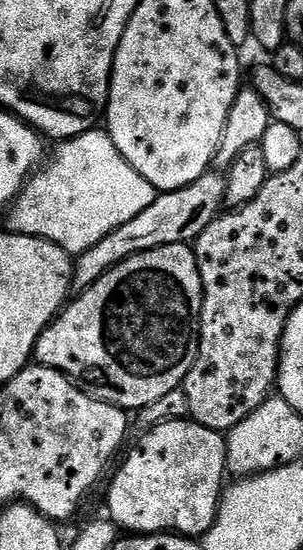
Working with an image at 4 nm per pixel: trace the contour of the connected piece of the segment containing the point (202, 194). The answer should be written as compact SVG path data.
M218 171L200 175L200 179L196 179L196 183L188 187L159 193L157 199L145 211L140 211L140 215L136 215L136 219L116 227L112 235L104 235L104 239L100 239L96 247L88 247L88 251L77 254L73 288L81 291L92 287L96 279L100 279L112 267L137 253L169 245L190 245L197 241L204 227L208 227L208 223L212 223L223 212L225 201L226 179Z

